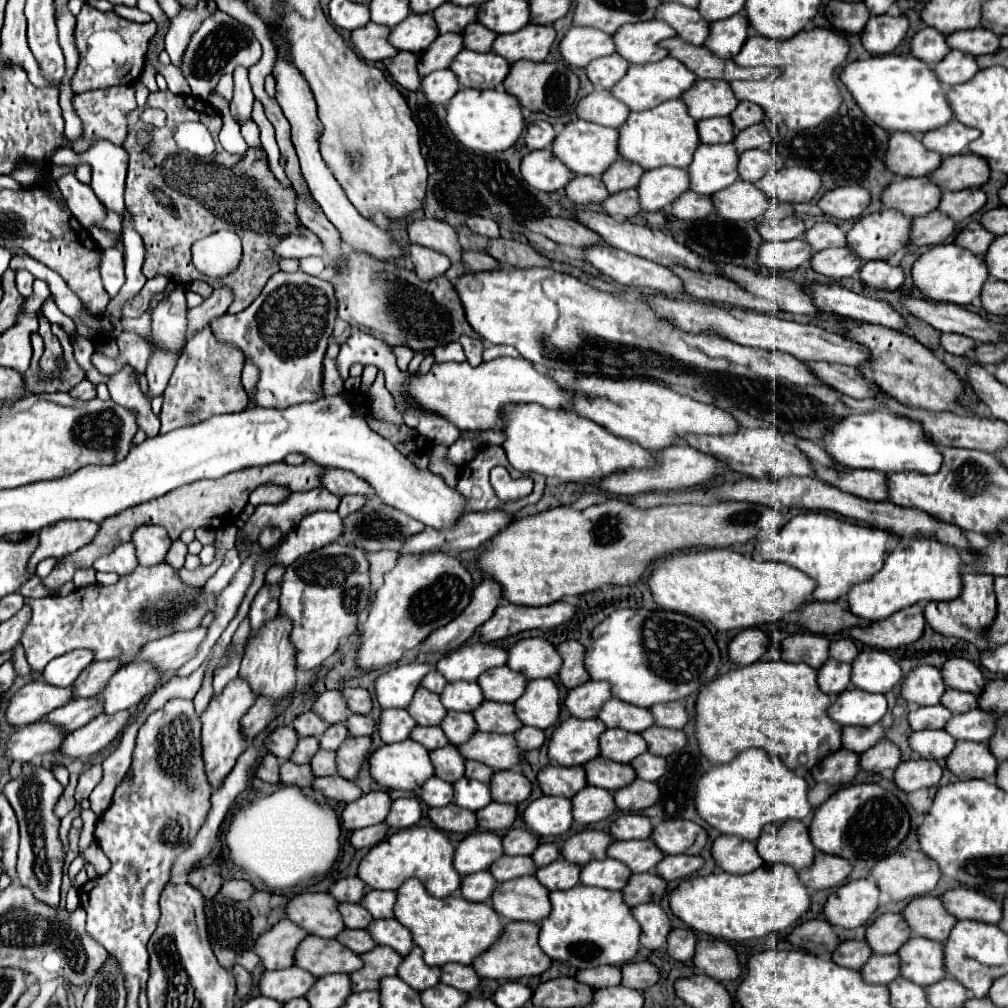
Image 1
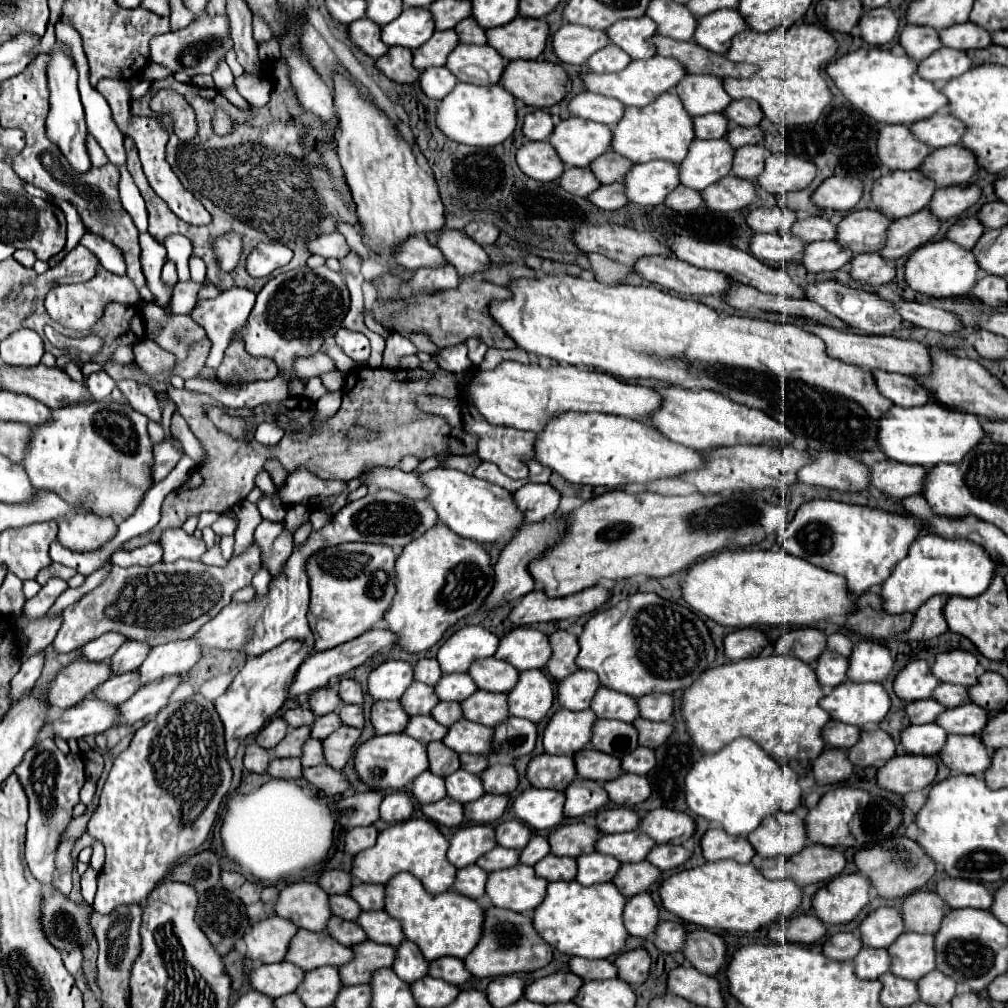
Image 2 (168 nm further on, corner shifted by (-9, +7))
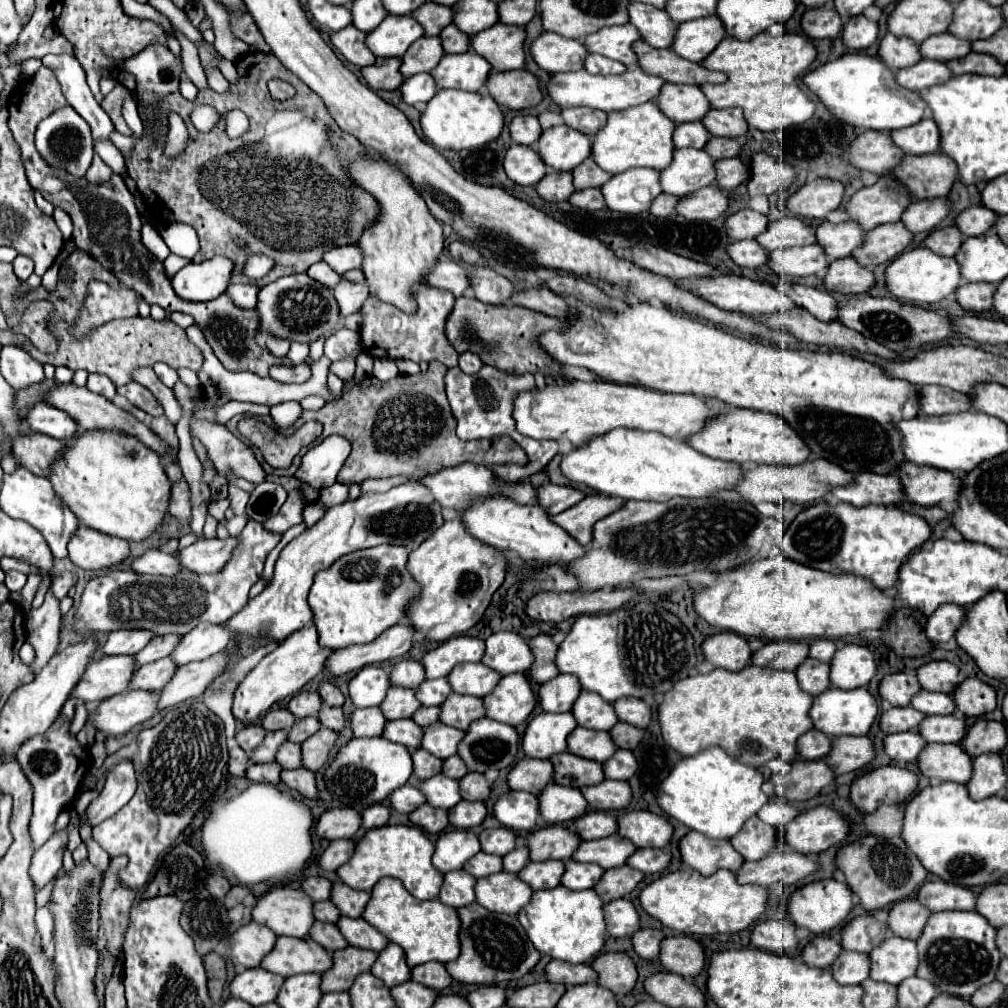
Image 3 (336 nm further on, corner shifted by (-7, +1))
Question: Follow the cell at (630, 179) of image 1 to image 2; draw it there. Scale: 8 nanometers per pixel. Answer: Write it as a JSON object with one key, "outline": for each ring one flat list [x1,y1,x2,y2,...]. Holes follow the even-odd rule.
{"outline":[[607,151,603,157,597,157,597,161,593,161,593,165,589,167,601,183,621,183,633,165,635,163,627,157,619,157,619,153,615,151]]}

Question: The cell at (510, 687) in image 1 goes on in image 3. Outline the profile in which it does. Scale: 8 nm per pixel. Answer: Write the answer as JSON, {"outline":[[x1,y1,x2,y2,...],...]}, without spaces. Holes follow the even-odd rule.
{"outline":[[461,663,455,665,447,675,447,681,455,693,475,697,485,697,489,691,493,691,497,679,501,679,501,675,489,671,489,667,483,663]]}

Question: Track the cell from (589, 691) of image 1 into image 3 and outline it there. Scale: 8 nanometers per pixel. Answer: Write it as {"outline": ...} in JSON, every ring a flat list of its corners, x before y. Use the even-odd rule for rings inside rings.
{"outline":[[557,675,539,685,537,703,547,713,565,713,571,711,579,693,581,687,577,687,577,679,573,679,573,675]]}

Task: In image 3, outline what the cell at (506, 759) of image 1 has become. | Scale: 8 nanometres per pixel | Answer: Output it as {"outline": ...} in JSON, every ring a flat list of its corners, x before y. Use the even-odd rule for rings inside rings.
{"outline":[[437,721,423,729,419,747,439,759,445,759,449,755,457,755,457,743,461,741,461,735,463,735,463,731,457,731,453,727,443,725,441,721]]}

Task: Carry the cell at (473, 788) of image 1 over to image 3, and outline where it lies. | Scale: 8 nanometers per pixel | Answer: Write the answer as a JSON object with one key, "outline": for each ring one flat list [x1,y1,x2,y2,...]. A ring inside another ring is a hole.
{"outline":[[435,775,433,779,417,781,417,789,425,795,425,803,439,809,449,809,457,801,461,801,461,795,457,793,457,781,445,779,443,775]]}

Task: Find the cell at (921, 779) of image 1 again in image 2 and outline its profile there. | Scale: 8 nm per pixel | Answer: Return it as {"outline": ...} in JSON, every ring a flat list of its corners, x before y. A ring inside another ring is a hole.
{"outline":[[897,755,887,761,879,773,877,783,897,795,907,795,915,789,925,789,937,775,937,761,929,755]]}

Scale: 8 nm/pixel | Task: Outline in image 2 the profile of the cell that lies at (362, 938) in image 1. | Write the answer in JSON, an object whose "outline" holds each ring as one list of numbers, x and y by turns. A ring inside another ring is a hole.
{"outline":[[333,917,329,921,327,933,331,933,339,943,343,943,347,947,367,941,367,933,355,921,343,921,341,917]]}

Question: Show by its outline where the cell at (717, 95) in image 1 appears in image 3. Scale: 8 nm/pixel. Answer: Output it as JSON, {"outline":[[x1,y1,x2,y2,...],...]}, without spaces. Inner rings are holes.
{"outline":[[665,83,653,101,673,123,701,121,711,109,709,101,705,101,705,95,697,85]]}

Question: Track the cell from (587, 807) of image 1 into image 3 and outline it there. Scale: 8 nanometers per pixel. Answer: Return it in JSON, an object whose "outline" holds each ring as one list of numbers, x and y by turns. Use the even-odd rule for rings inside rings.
{"outline":[[549,783,537,795,537,799,541,803,541,819,549,825,573,821,587,811,585,797,575,787,561,787,557,783]]}

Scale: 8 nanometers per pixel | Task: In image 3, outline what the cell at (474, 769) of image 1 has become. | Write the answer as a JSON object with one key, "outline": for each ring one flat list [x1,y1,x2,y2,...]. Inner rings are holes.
{"outline":[[451,755,447,759,443,759,443,771,441,771,445,777,451,777,451,779,461,779,465,773,467,773,467,767,465,763,461,763,461,759,457,755]]}

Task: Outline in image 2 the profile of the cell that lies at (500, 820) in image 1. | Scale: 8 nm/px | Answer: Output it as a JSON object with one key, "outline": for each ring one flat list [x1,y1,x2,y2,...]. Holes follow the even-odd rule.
{"outline":[[483,795,479,801,465,805,465,815,475,823,495,823,503,817,507,805,509,797,505,795]]}

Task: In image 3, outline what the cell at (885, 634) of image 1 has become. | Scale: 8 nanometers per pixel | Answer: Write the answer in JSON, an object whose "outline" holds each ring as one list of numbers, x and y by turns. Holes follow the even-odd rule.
{"outline":[[941,605,927,621,925,633,933,643,947,643,955,637,957,629,963,625,965,609,959,605]]}

